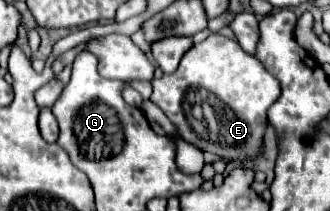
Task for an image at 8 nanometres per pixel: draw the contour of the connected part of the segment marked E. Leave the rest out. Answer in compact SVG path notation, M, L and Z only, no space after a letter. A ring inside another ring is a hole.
M210 34L204 42L194 44L182 58L174 74L164 74L158 80L152 80L154 92L150 100L158 104L170 122L176 126L178 134L196 146L202 152L212 152L224 162L256 160L264 154L264 134L268 128L266 112L280 96L280 82L266 72L266 68L250 54L246 54L236 40L230 40L220 34Z

